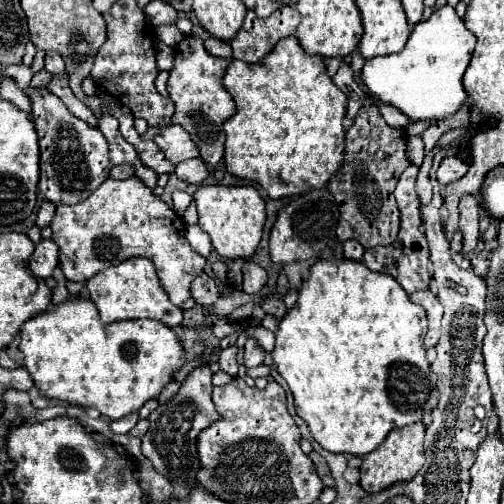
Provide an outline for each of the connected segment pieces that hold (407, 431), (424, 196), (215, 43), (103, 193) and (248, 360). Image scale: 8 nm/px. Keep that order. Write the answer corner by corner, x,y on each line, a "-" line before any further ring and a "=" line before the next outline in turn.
410,424
404,428
396,428
386,436
384,444
380,444
374,452
362,458
360,486
366,492
376,494
390,488
396,482
408,482
420,472
424,460
426,460
424,458
424,424
=
428,152
424,156
424,164
420,168
420,174
418,174
418,180
416,180
416,188
418,188
418,196
420,196
420,202
426,204
426,200
432,198
432,186
430,186
430,178
428,178
428,172
432,168
432,158
434,154
=
210,37
204,41
204,46
206,50
216,57
228,58
232,57
232,48
228,46
228,42
216,40
215,38
=
132,176
128,180
108,178
86,200
74,204
74,206
66,206
66,204
58,206
56,214
50,222
50,228
54,232
52,240
60,248
60,268
64,272
64,276
72,282
86,282
88,278
92,278
100,270
128,260
128,256
146,256
158,268
160,284
162,284
164,292
168,294
170,302
180,306
182,302
190,300
192,280
196,276
200,276
202,272
206,272
206,266
208,266
208,260
204,256
200,256
198,252
194,252
192,246
188,244
184,220
166,202
156,198
150,188
144,188
144,184
140,184
140,180
136,176
=
253,338
248,339
244,348
244,365
247,368
260,366
264,360
264,348

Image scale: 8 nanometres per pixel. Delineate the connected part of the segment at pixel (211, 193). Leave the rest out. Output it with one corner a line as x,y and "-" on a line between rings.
200,186
194,194
198,204
198,224
210,234
212,246
222,258
248,260
260,244
266,222
266,204
252,186

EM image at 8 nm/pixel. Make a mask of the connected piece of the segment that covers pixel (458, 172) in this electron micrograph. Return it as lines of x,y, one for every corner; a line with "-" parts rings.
448,156
440,162
440,168
438,168
438,182
442,186
450,184
450,182
456,182
460,180
464,174
468,172
468,164
458,160
456,156

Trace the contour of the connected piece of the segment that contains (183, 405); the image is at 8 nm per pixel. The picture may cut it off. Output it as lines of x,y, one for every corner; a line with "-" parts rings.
208,366
194,370
180,386
180,392
164,406
158,406
150,414
150,428
142,436
142,454
154,464
156,472
168,480
178,480
188,488
196,486
198,460
198,434
218,420
218,412
212,402
212,372

